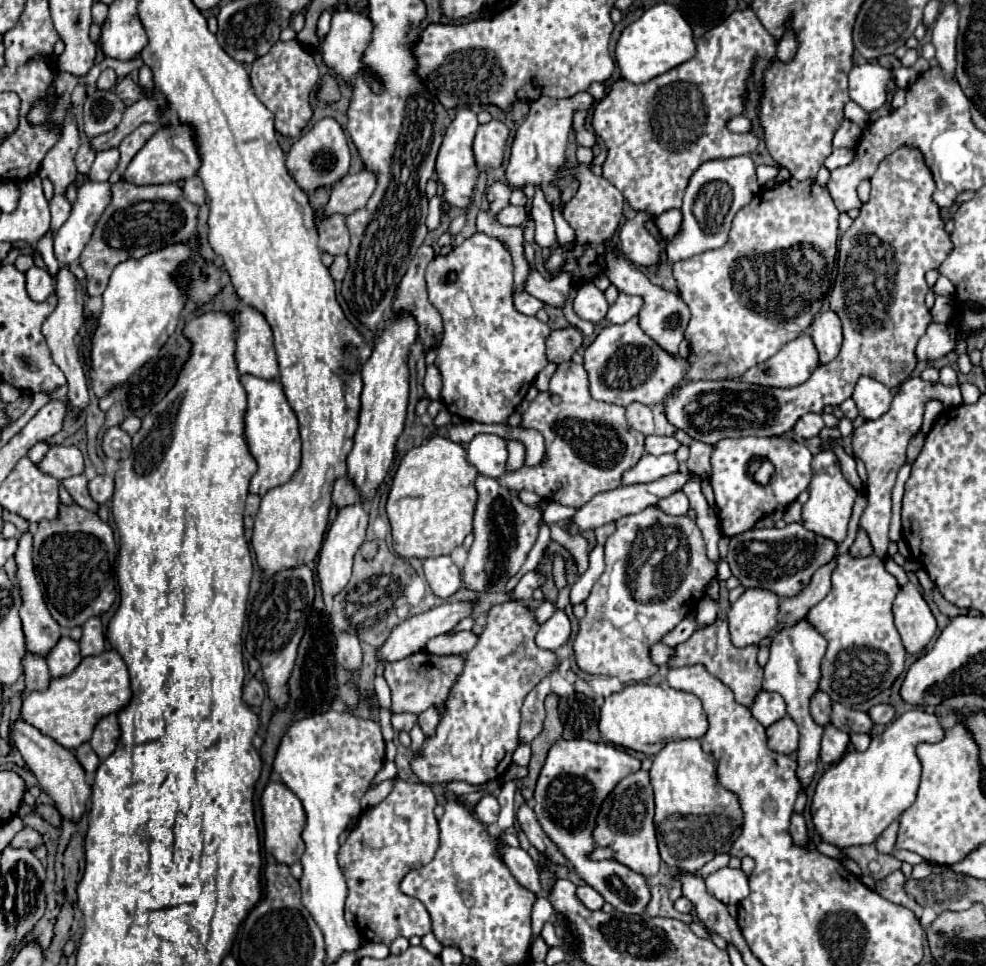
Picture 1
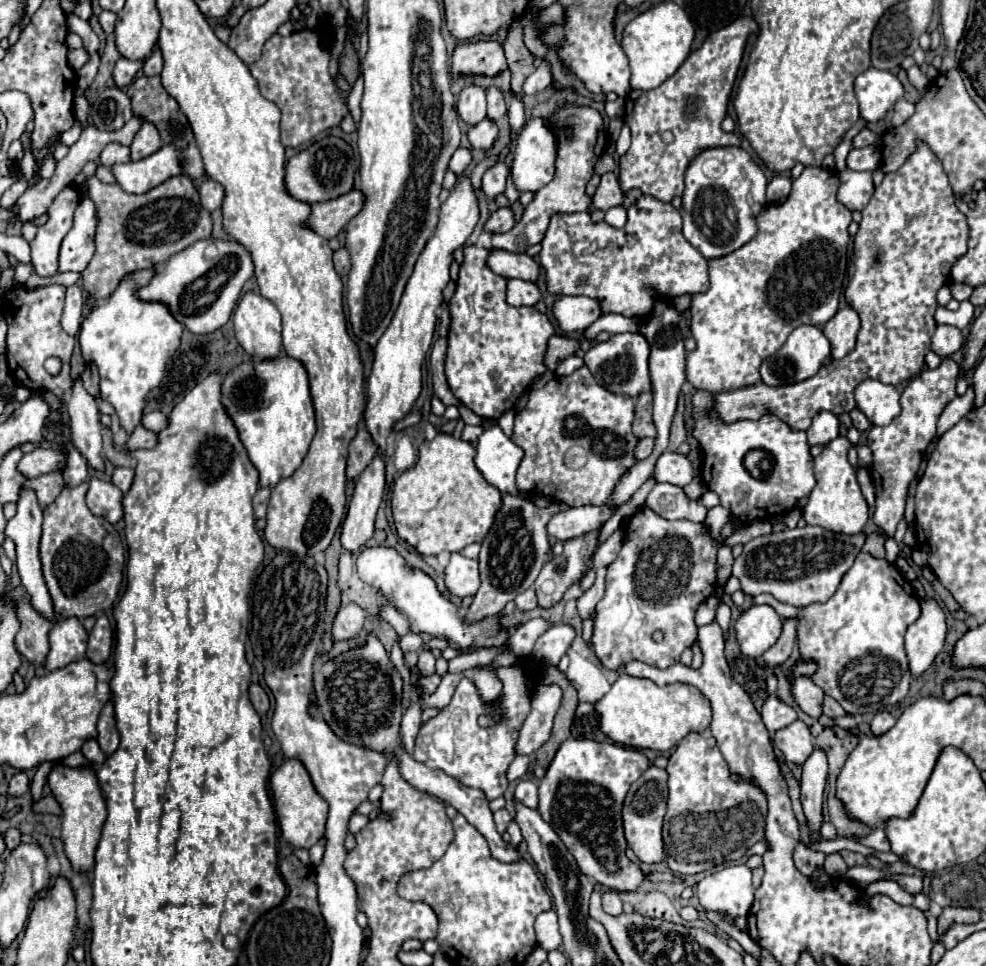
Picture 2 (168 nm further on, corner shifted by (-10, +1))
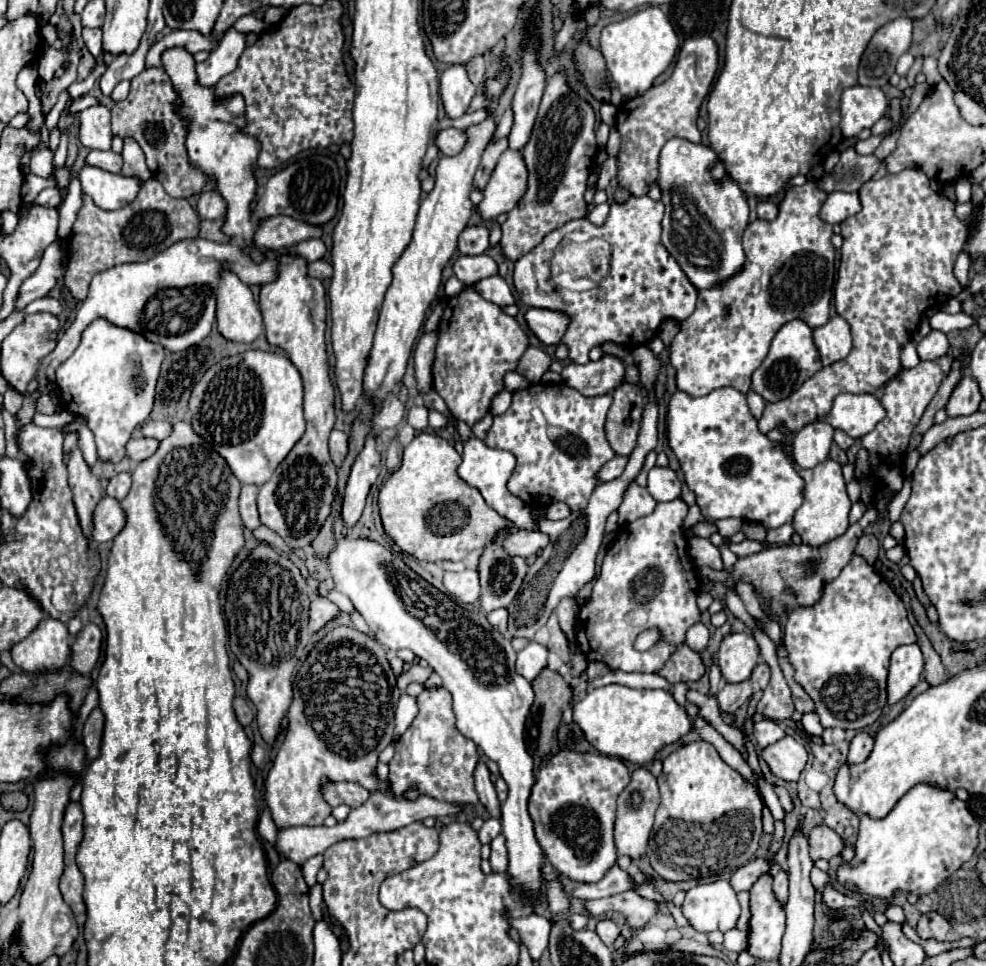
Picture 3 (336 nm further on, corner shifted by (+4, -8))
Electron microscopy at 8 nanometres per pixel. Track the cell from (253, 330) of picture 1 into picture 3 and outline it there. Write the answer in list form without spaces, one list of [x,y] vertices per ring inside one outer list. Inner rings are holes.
[[[221,269],[219,275],[217,327],[225,339],[237,343],[251,343],[263,333],[261,309],[249,285],[229,269]]]

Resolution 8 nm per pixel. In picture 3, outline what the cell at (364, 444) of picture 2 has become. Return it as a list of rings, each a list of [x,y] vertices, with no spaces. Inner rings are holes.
[[[331,431],[329,437],[329,451],[331,451],[331,459],[335,463],[335,467],[339,467],[347,455],[347,435],[343,431]]]

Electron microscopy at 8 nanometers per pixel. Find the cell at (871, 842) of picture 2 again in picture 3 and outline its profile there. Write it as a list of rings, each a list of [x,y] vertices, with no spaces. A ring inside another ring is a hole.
[[[819,825],[813,827],[807,833],[807,841],[809,841],[809,855],[811,861],[819,861],[819,859],[833,859],[839,855],[839,851],[843,851],[843,839],[829,827]]]

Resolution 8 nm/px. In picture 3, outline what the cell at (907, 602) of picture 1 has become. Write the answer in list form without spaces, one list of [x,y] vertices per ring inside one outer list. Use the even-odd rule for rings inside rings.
[[[901,645],[891,655],[891,667],[887,675],[887,703],[901,701],[921,679],[923,653],[919,645]]]

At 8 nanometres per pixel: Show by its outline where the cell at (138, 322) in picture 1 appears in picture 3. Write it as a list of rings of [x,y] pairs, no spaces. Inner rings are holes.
[[[97,319],[85,329],[75,353],[57,367],[55,383],[61,393],[61,403],[67,411],[87,419],[101,461],[119,463],[125,457],[125,445],[133,431],[151,415],[163,355],[161,345],[153,345],[137,333],[129,333],[129,329],[117,329],[105,319]],[[137,369],[145,373],[145,389],[141,393],[133,393],[133,385],[129,385],[129,377]]]

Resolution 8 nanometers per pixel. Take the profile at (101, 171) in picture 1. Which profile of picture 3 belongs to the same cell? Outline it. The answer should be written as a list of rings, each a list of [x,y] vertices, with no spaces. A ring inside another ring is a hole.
[[[93,149],[87,155],[87,163],[93,165],[93,167],[111,171],[111,173],[119,173],[121,165],[123,165],[123,157],[119,153],[113,153],[113,151],[97,151],[97,149]]]

